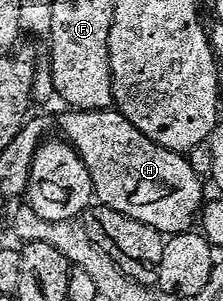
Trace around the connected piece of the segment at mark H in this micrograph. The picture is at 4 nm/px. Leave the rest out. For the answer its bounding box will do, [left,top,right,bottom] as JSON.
[59,109,205,235]

